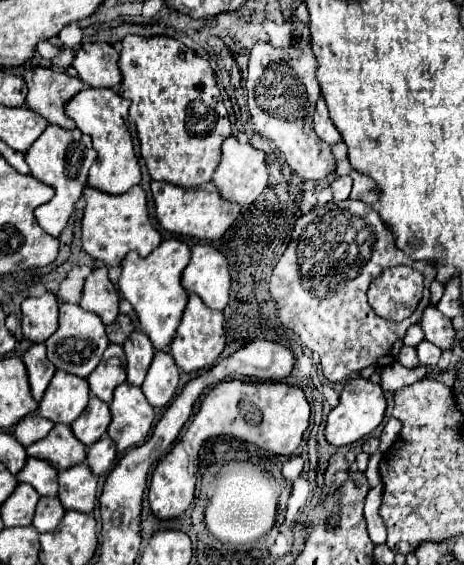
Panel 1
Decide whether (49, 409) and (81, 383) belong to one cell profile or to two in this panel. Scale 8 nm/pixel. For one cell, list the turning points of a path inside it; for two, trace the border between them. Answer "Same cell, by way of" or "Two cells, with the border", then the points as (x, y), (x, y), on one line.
Same cell, by way of (76, 394)

